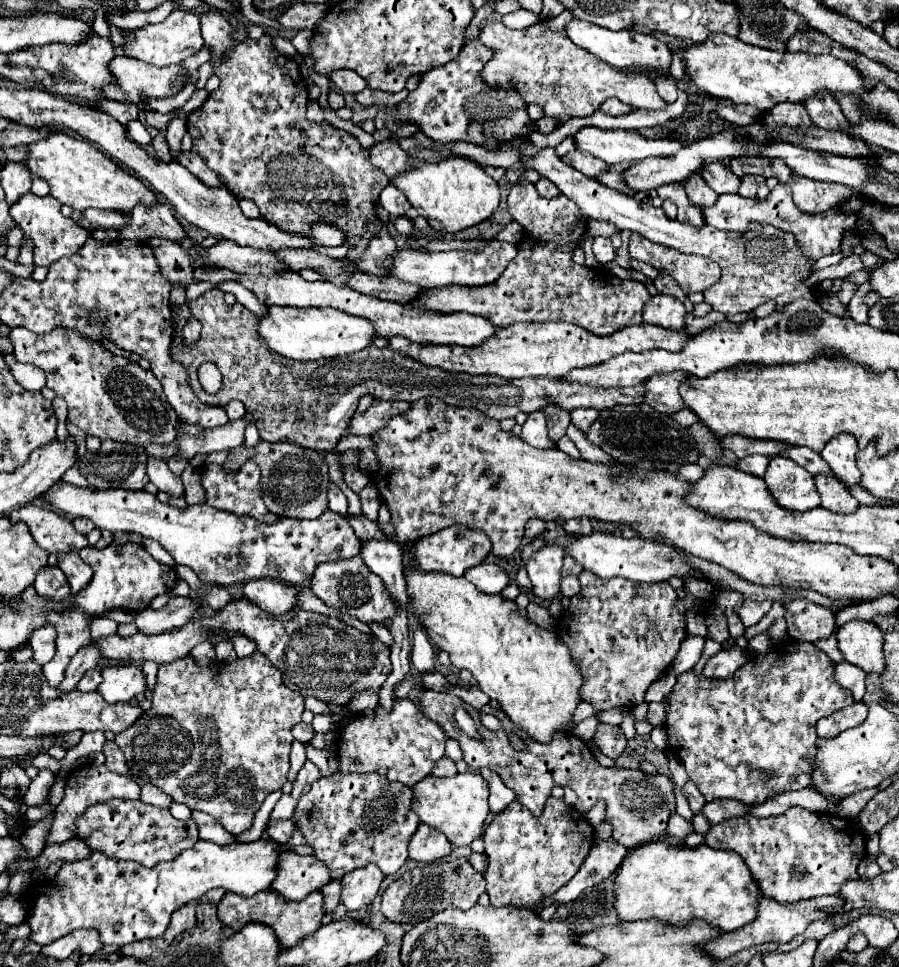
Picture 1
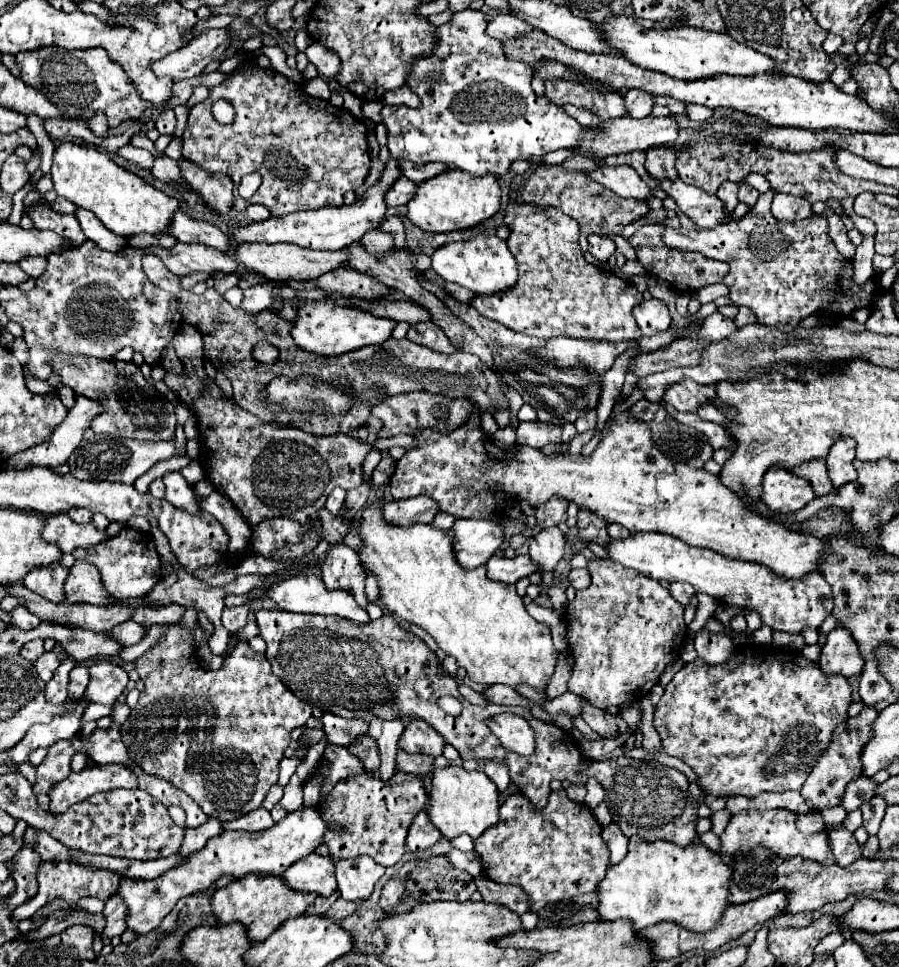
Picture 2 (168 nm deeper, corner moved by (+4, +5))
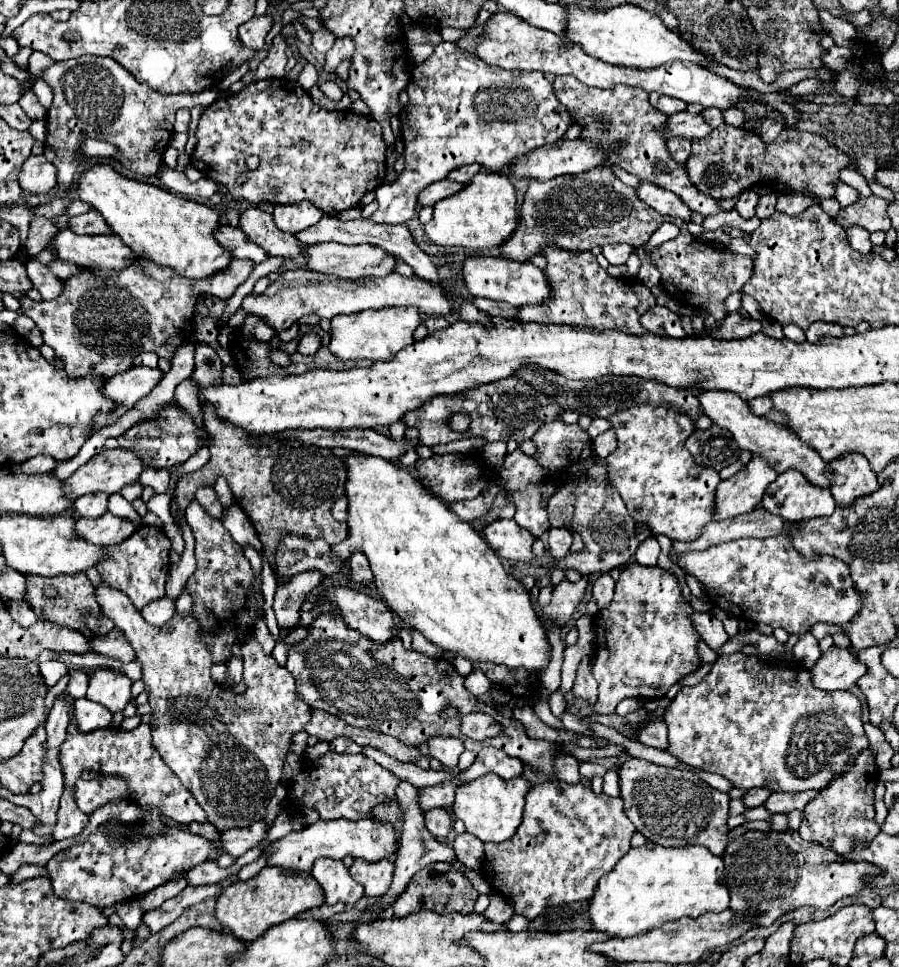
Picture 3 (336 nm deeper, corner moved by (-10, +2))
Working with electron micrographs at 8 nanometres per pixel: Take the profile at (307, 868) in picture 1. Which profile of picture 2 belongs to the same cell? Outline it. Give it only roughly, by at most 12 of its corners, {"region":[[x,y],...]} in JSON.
{"region":[[317,853],[293,863],[283,879],[295,891],[329,897],[333,859]]}

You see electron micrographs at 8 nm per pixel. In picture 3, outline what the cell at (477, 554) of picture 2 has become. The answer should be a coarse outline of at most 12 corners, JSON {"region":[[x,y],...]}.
{"region":[[515,520],[485,526],[499,558],[529,562],[533,536]]}

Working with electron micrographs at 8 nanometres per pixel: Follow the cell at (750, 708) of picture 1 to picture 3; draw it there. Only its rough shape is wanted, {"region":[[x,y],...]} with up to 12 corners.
{"region":[[719,656],[667,752],[735,788],[821,790],[869,746],[859,698]]}

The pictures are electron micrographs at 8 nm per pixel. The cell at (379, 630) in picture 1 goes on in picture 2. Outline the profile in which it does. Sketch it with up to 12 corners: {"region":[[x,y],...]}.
{"region":[[317,575],[279,579],[267,593],[283,611],[337,615],[359,625],[369,615]]}

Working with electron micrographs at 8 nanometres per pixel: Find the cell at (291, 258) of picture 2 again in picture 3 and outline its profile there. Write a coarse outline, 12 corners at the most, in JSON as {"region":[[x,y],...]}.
{"region":[[371,244],[303,246],[307,270],[357,280],[393,272]]}

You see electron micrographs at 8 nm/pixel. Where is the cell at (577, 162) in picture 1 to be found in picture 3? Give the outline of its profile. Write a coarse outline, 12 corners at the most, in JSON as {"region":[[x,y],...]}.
{"region":[[641,182],[637,198],[685,222],[691,210],[671,192]]}

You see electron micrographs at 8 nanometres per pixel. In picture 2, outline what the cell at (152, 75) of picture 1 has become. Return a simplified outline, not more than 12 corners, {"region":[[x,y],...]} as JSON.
{"region":[[229,29],[205,31],[155,61],[173,81],[201,75],[231,45]]}

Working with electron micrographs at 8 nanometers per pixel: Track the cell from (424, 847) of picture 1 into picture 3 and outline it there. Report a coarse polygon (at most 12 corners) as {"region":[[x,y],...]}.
{"region":[[443,808],[425,814],[425,828],[447,840],[453,820]]}

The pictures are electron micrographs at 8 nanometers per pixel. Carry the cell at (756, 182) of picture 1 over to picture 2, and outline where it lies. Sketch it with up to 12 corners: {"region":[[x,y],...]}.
{"region":[[745,185],[739,187],[739,201],[753,207],[759,191]]}

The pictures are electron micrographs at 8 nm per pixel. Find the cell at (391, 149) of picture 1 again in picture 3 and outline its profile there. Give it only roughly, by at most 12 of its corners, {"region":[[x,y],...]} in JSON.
{"region":[[461,166],[447,176],[451,182],[471,182],[481,166]]}

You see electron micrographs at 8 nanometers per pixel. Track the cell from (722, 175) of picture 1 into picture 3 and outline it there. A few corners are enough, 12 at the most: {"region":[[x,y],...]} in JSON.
{"region":[[743,190],[735,210],[741,218],[755,216],[759,196],[753,190]]}

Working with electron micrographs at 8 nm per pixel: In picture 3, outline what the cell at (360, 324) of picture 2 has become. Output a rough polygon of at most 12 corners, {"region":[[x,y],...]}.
{"region":[[415,308],[331,318],[341,360],[387,360],[413,342]]}

